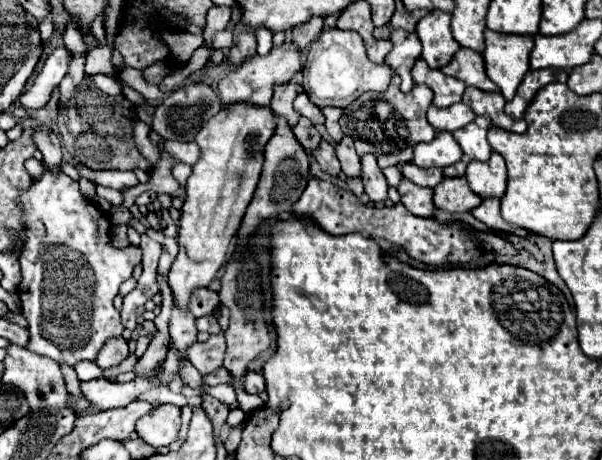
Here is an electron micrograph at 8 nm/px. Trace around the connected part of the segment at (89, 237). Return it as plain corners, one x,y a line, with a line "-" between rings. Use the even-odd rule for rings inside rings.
44,172
16,198
16,204
22,210
24,230
24,246
20,252
22,282
18,286
18,294
22,300
22,314
26,316
30,330
30,344
26,348
42,356
50,356
58,364
74,366
80,360
94,360
104,340
122,334
120,312
112,302
120,284
132,276
134,266
140,262
142,250
134,246
122,250
112,248
108,236
110,222
106,214
82,198
78,182
62,172

